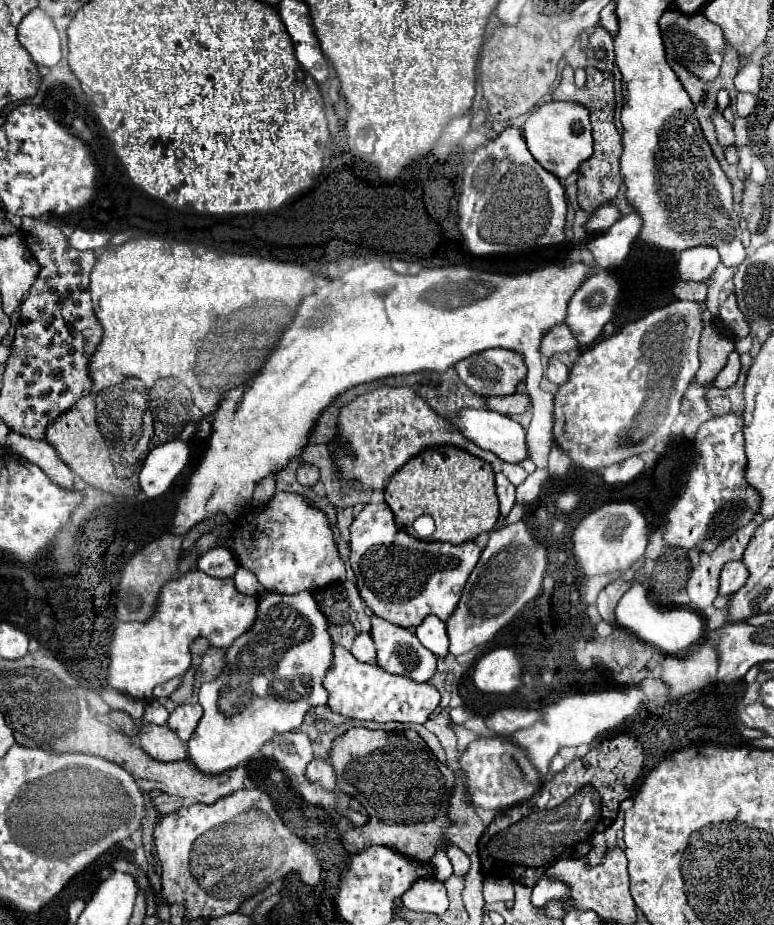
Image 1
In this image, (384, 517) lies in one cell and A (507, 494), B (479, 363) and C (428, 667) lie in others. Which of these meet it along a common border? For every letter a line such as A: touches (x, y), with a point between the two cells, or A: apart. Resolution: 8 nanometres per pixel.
A: apart
B: apart
C: touches (393, 622)

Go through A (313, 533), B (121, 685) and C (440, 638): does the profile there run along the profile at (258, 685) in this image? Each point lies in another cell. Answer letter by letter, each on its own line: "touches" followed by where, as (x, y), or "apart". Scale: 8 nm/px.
A: touches (288, 593)
B: touches (250, 627)
C: apart

